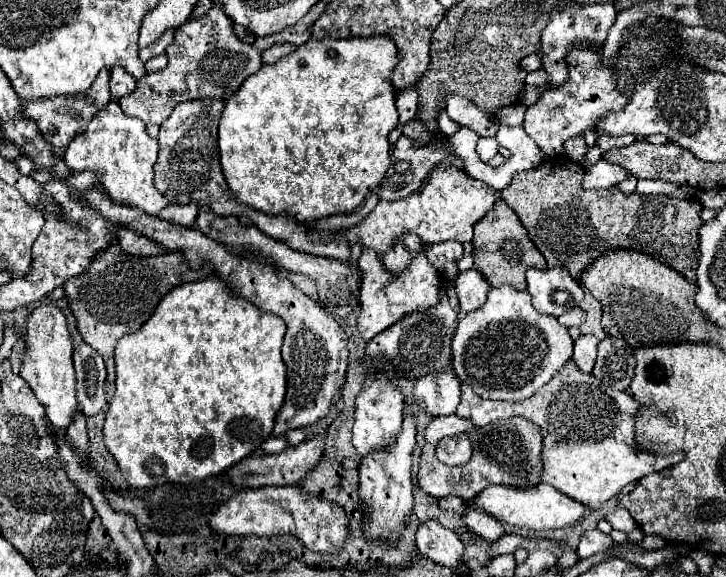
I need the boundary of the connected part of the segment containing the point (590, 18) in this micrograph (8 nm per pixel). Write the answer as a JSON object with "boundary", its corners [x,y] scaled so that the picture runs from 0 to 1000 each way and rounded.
{"boundary":[[[828,5],[814,12],[778,12],[775,19],[764,19],[764,26],[759,26],[759,40],[745,57],[745,88],[748,88],[745,120],[751,120],[751,127],[756,130],[756,140],[751,147],[753,154],[767,154],[775,144],[781,144],[784,116],[778,109],[778,99],[784,95],[787,78],[798,71],[809,71],[811,78],[828,81],[836,68],[839,47],[847,40],[847,29],[850,19],[842,5]]]}

